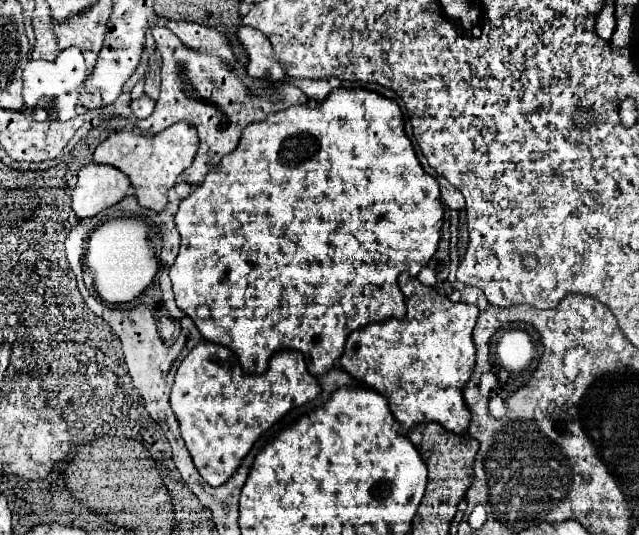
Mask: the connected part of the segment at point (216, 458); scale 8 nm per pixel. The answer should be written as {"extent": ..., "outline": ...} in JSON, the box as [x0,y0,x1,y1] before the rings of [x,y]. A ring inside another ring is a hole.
{"extent":[171,340,317,486],"outline":[[[201,340],[177,368],[171,406],[199,474],[209,486],[221,486],[233,476],[245,454],[265,430],[291,408],[317,398],[317,394],[317,378],[307,372],[305,358],[297,350],[275,352],[267,372],[251,376],[243,372],[233,350]]]}

